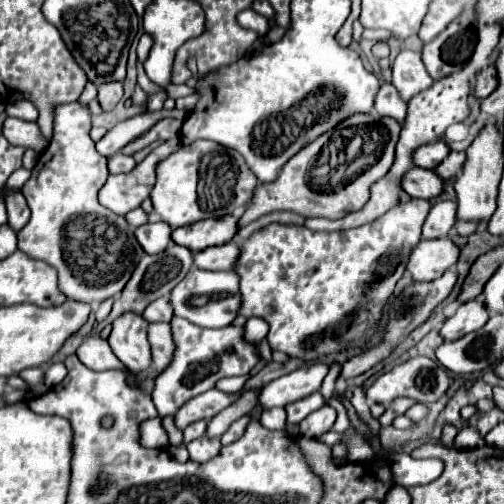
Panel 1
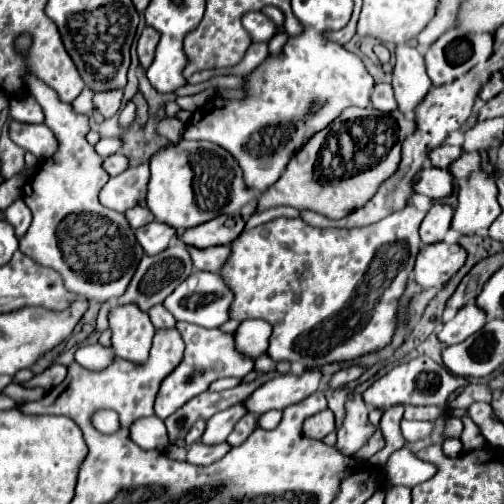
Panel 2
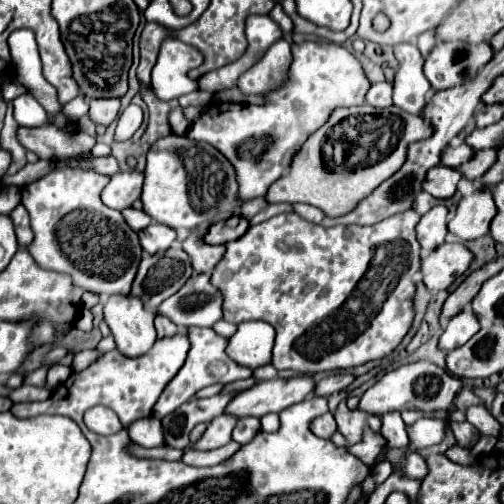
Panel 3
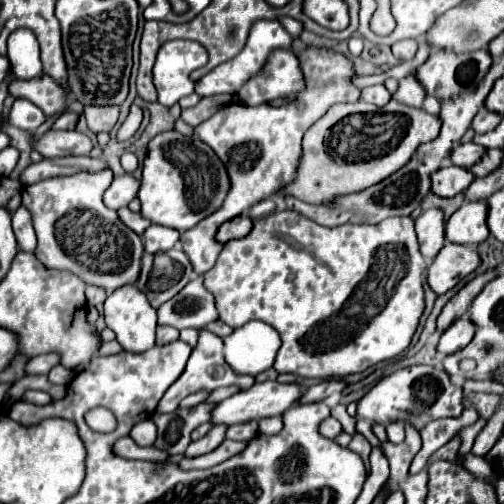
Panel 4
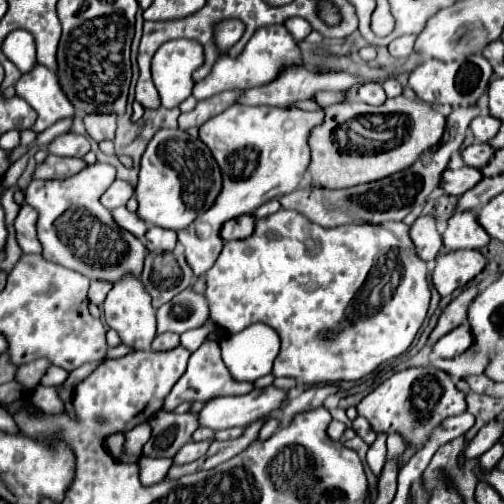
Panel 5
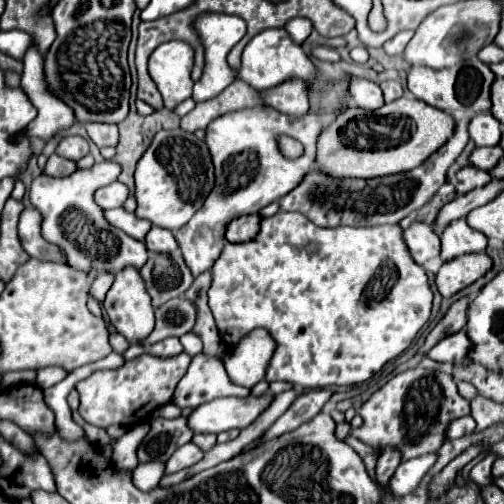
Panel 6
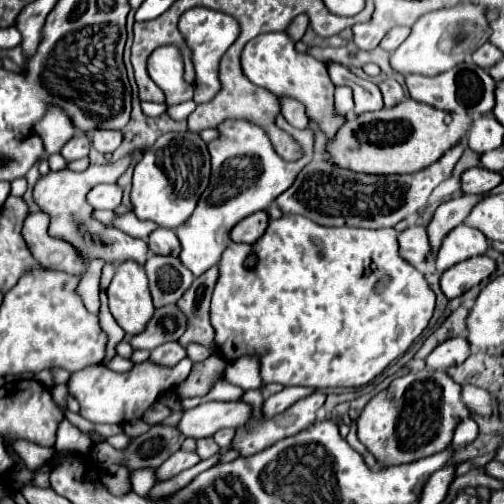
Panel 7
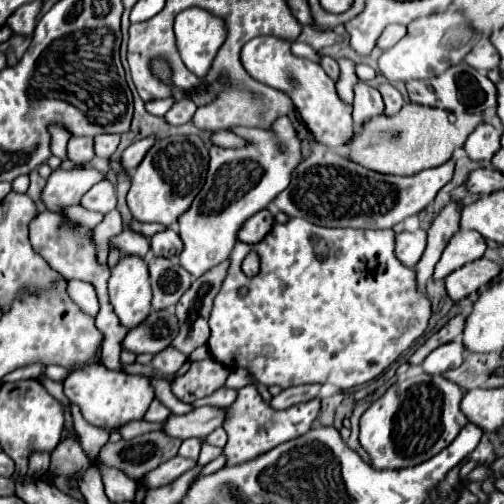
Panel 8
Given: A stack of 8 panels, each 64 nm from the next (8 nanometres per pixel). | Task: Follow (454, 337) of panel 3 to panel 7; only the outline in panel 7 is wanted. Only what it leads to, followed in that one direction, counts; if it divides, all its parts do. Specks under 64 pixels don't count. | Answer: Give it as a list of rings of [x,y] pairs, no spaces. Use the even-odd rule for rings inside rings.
[[[464,336],[460,338],[450,338],[446,342],[442,342],[440,346],[436,346],[430,356],[426,358],[426,366],[432,370],[438,368],[450,368],[456,364],[462,364],[470,354],[470,346],[466,342]]]

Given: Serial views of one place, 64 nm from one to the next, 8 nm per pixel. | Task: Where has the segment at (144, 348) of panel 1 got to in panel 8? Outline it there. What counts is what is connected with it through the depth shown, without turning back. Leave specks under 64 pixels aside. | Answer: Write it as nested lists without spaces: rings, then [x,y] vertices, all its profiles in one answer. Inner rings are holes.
[[[122,256],[120,262],[112,268],[108,294],[112,296],[110,302],[122,326],[138,326],[152,310],[152,292],[146,260],[140,256]]]

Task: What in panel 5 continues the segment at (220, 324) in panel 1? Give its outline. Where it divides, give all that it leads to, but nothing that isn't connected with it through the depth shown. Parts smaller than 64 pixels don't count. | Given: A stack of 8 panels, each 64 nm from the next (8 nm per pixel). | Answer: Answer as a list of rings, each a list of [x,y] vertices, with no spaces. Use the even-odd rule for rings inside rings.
[[[190,288],[174,296],[174,300],[166,302],[156,310],[158,318],[158,334],[174,332],[182,334],[186,330],[202,326],[210,318],[208,302],[204,296],[194,294]]]

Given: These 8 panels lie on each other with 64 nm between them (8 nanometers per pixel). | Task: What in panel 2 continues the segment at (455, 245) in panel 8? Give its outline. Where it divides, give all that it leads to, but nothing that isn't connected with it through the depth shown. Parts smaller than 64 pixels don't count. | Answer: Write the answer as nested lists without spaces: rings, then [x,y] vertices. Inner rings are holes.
[[[490,164],[468,178],[468,184],[458,190],[458,206],[454,210],[452,228],[462,236],[474,236],[480,230],[488,230],[500,214],[496,202],[496,178]]]

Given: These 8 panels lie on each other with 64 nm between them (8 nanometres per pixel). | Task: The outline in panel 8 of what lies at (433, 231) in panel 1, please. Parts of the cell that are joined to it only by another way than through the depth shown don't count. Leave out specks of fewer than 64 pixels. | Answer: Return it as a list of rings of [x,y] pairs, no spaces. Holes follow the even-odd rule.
[[[418,230],[418,232],[400,232],[396,234],[396,258],[408,266],[408,268],[414,268],[426,248],[426,232],[424,230]]]

